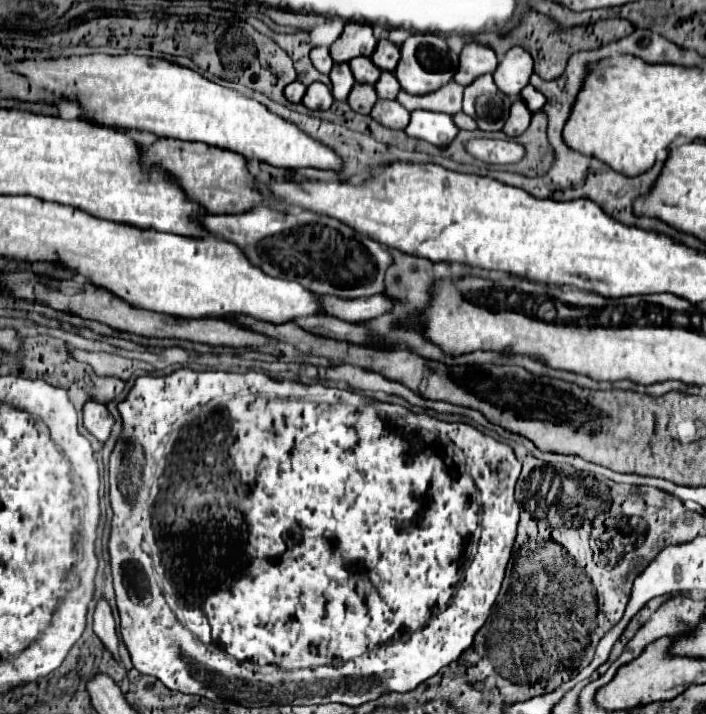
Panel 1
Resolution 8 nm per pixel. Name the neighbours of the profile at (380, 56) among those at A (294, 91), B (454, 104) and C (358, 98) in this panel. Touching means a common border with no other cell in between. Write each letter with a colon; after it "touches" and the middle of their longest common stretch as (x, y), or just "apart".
A: apart
B: apart
C: apart

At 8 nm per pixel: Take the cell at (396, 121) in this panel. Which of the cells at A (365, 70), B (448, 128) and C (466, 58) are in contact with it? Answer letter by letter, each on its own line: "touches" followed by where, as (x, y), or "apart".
A: apart
B: touches (408, 121)
C: apart

